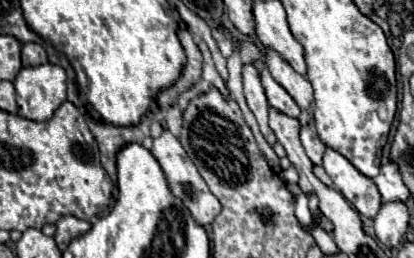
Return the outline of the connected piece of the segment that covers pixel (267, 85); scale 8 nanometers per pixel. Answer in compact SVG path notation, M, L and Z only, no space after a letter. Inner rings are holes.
M264 67L262 69L262 85L266 89L266 97L268 97L268 103L270 107L274 107L276 111L288 115L288 117L298 117L300 115L300 109L298 105L294 103L294 99L286 93L286 89L282 89L272 77L270 77L270 71Z

